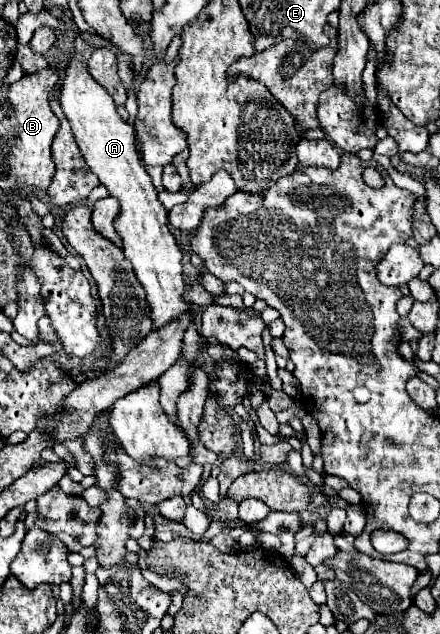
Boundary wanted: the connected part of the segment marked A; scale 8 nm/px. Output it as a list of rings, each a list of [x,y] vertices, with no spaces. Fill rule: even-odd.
[[[71,53],[67,61],[67,69],[61,77],[59,87],[59,103],[71,123],[77,147],[81,149],[85,163],[93,173],[97,173],[101,185],[107,187],[109,195],[117,198],[120,203],[121,211],[115,217],[113,227],[123,241],[125,259],[131,261],[133,271],[145,289],[153,329],[161,329],[169,321],[179,319],[179,315],[193,315],[191,305],[183,301],[183,293],[187,289],[181,267],[183,255],[169,231],[168,211],[158,199],[151,177],[137,155],[135,129],[119,117],[113,99],[99,83],[93,81],[81,53]]]

